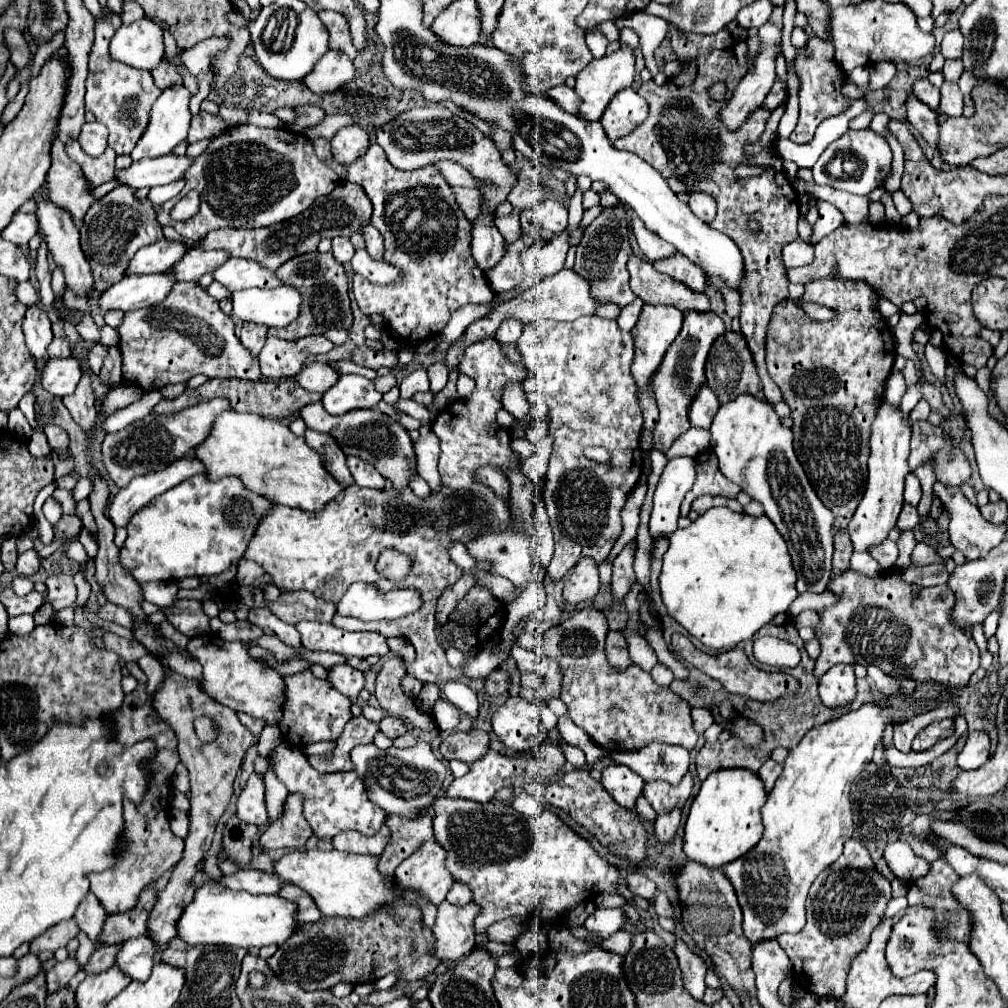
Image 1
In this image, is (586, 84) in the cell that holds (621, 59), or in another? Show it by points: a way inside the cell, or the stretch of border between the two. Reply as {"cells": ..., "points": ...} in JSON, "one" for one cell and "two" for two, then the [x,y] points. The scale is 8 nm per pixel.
{"cells":"one","points":[[607,71]]}

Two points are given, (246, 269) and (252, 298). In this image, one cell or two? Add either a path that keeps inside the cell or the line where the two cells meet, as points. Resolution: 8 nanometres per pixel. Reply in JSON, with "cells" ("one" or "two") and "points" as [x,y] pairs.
{"cells":"two","points":[[232,292],[244,291],[250,288],[272,289],[284,285]]}

